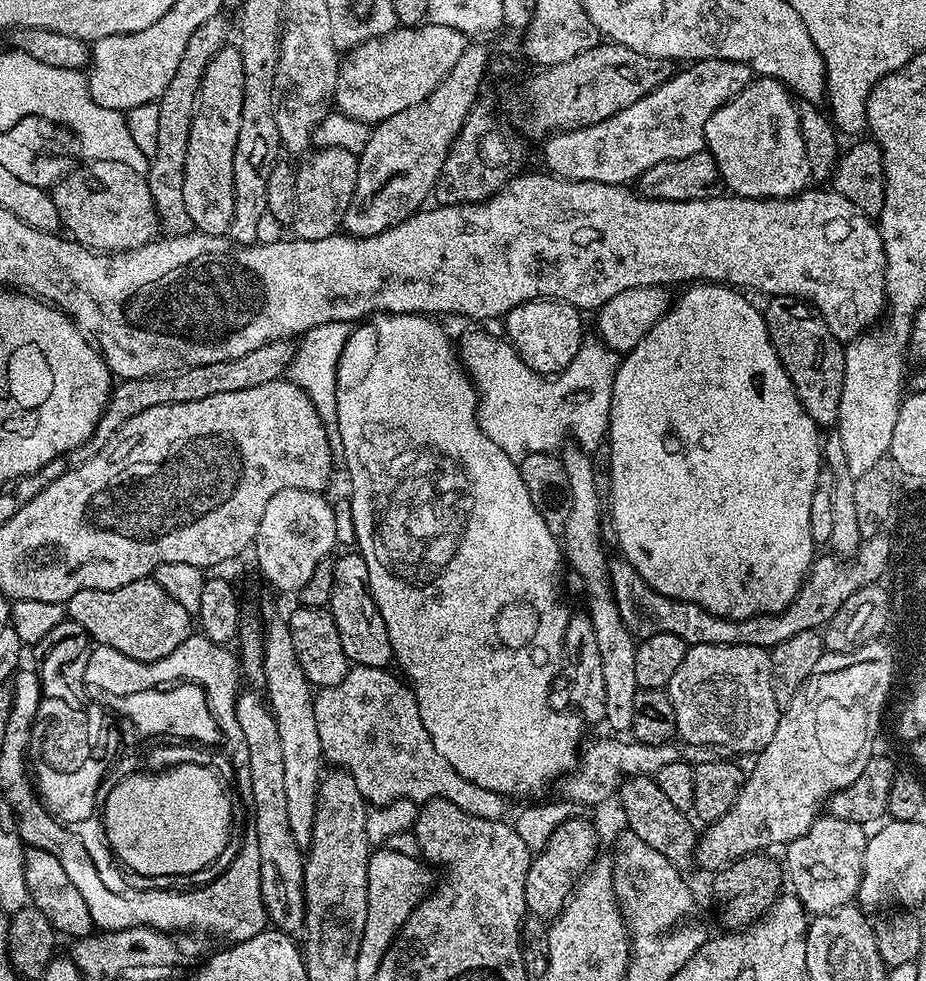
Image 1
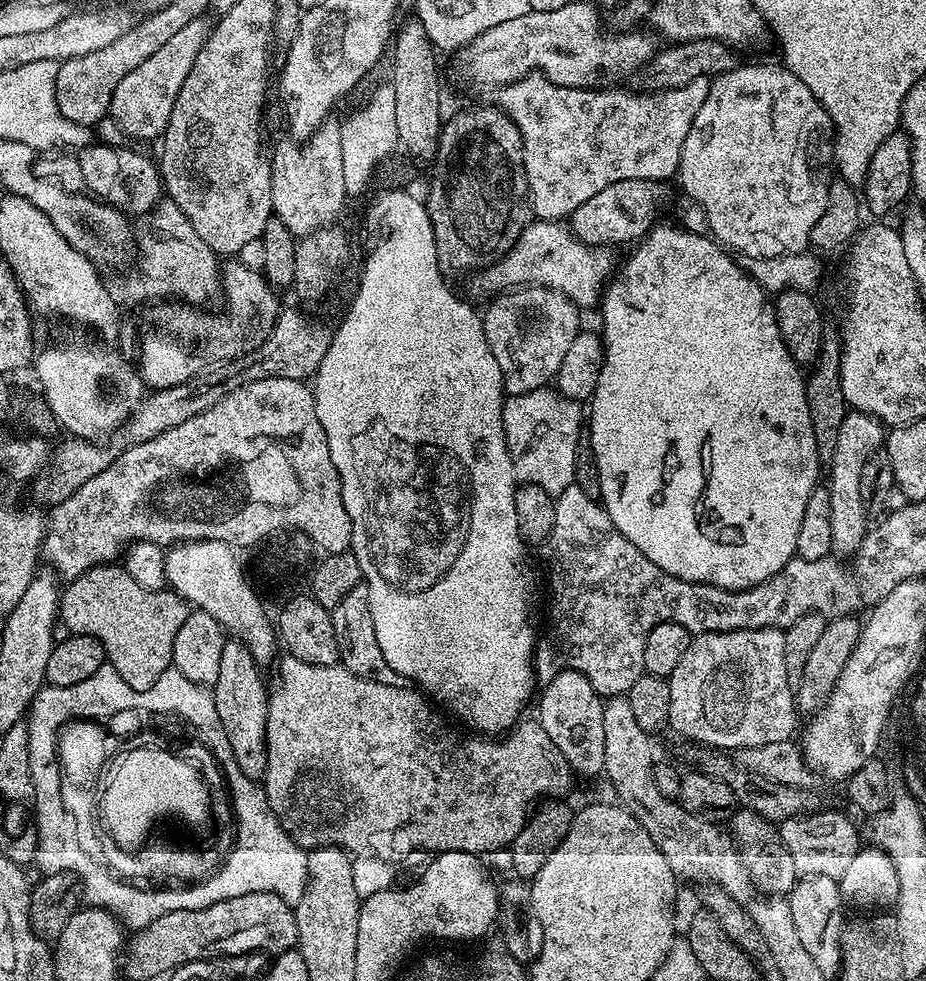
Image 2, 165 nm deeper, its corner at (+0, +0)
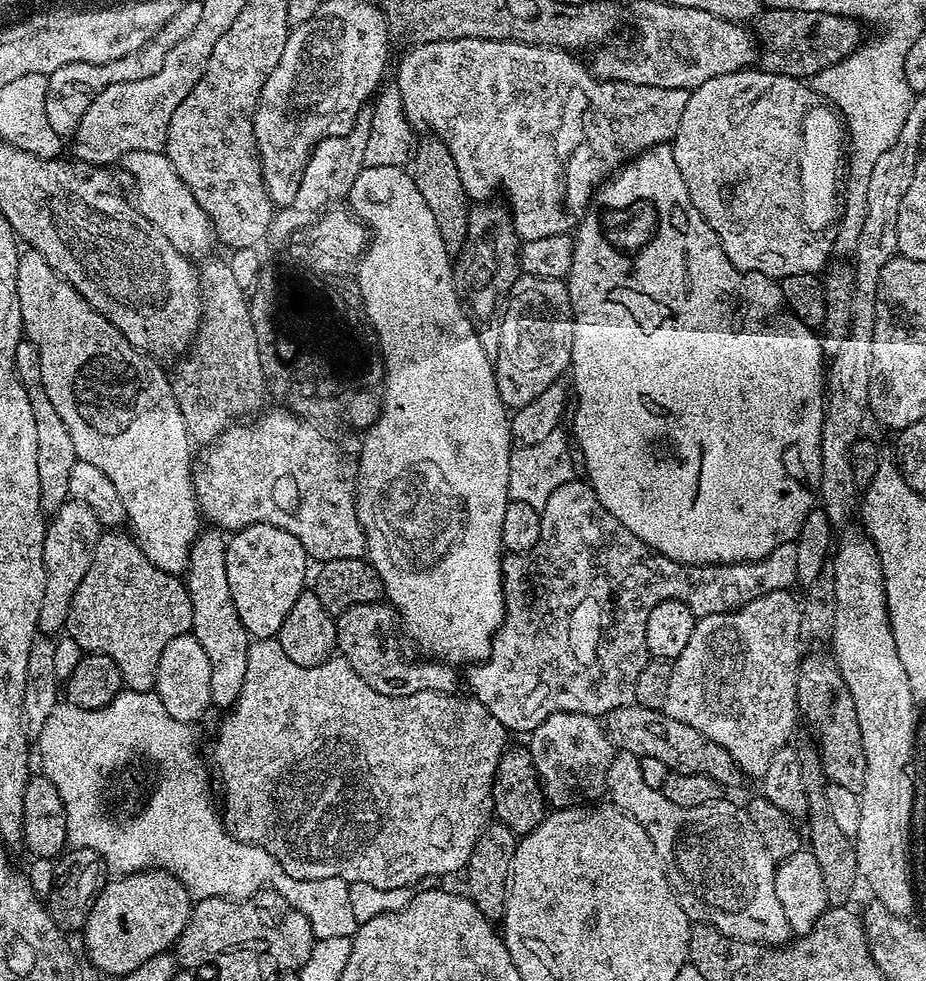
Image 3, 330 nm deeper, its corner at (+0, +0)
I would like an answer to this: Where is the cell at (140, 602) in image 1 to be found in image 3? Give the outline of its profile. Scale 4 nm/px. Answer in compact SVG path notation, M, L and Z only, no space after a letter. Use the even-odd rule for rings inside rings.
M124 530L101 531L94 546L94 558L90 558L90 570L78 582L74 598L70 602L70 614L66 625L67 635L85 652L101 652L114 662L120 671L120 679L125 689L133 692L151 692L156 686L158 662L162 650L174 638L189 635L192 631L192 607L188 585L179 575L158 570L146 554L136 545L135 539Z

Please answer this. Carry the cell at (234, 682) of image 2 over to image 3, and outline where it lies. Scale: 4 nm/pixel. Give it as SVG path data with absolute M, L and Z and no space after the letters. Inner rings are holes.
M215 526L205 527L193 542L186 569L186 583L192 607L191 635L196 636L198 642L202 642L202 648L206 650L206 658L210 658L210 698L215 707L227 710L235 704L238 694L242 694L250 637L246 626L242 626L242 618L238 618L234 598L230 598L230 582L226 582L226 536L221 529Z

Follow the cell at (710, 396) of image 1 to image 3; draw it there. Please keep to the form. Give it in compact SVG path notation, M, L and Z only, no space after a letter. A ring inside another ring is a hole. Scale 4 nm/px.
M671 143L655 144L647 148L639 156L633 156L613 175L604 181L595 192L592 200L584 211L584 216L574 229L574 258L566 277L568 293L570 294L570 306L572 307L572 321L574 322L574 342L572 343L572 362L570 365L571 387L574 389L574 412L576 417L572 420L572 432L575 443L582 446L582 455L586 457L587 483L598 494L602 506L630 530L653 552L662 554L674 562L683 564L741 564L751 560L761 560L783 544L795 541L798 533L802 530L802 522L806 522L806 514L810 514L818 504L818 489L820 486L820 439L822 438L822 422L824 421L824 405L826 403L826 357L821 337L813 329L805 326L802 321L791 312L782 298L782 290L779 283L771 276L763 276L757 272L743 272L726 258L726 250L722 250L722 242L714 230L698 214L694 202L690 198L690 190L686 190L686 182L682 182L682 170L678 170L678 162L674 162L674 150Z

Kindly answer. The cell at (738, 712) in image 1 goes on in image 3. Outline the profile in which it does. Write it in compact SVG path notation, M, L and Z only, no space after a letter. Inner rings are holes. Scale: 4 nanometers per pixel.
M791 591L762 594L733 612L710 614L697 619L694 634L686 650L672 664L670 690L663 711L694 730L702 730L706 738L718 742L734 758L745 777L759 778L766 774L770 758L789 743L798 721L796 707L796 675L800 669L802 637L800 634L801 605Z

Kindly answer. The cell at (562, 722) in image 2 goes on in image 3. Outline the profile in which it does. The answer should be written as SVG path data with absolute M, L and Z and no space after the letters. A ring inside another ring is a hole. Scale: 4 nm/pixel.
M577 712L550 714L530 733L529 740L532 741L527 741L526 747L532 751L534 766L544 785L545 801L553 809L579 808L605 795L606 770L610 770L614 745L597 717Z

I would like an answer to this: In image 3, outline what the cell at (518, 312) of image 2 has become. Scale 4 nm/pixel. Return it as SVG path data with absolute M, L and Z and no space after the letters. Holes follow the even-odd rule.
M523 274L517 276L499 320L500 349L494 352L496 385L505 408L515 410L526 406L526 402L534 402L546 386L569 371L574 322L567 283Z

